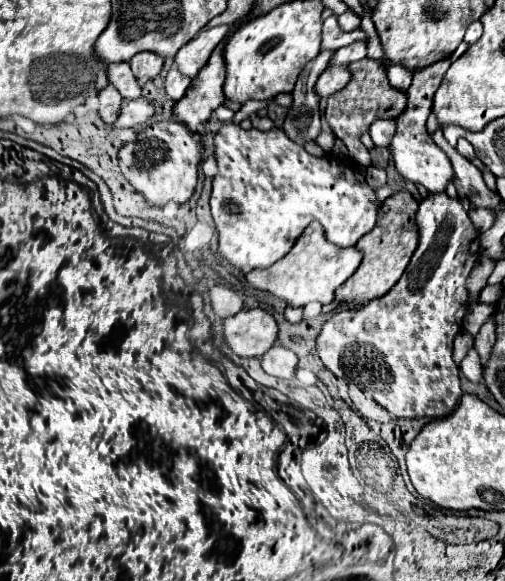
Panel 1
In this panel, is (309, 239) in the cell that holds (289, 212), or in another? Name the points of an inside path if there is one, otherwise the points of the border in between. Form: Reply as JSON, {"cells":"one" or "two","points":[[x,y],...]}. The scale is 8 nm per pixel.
{"cells":"two","points":[[277,262],[288,254],[294,247],[294,242],[296,242],[298,236],[315,221],[324,227],[326,238],[332,244],[340,248],[348,248]]}

